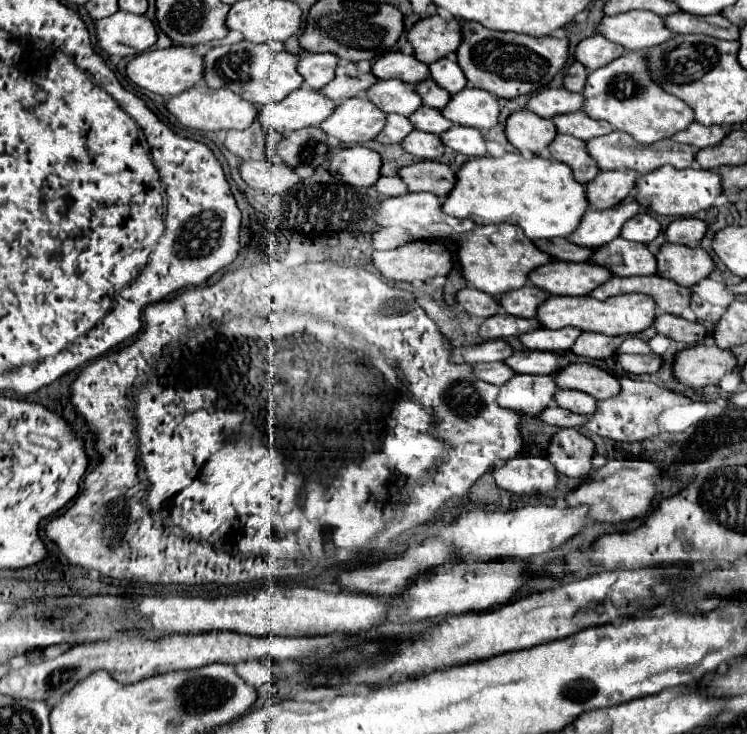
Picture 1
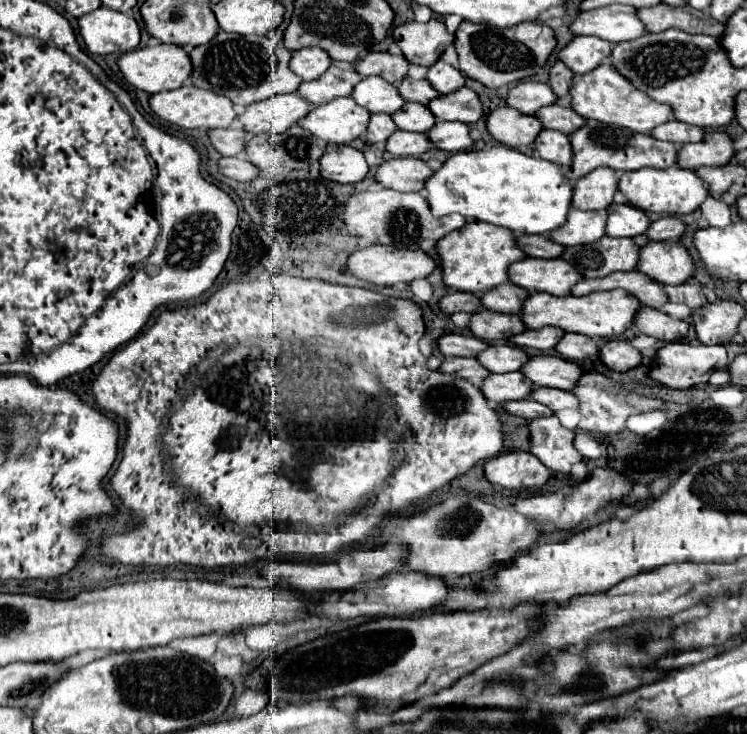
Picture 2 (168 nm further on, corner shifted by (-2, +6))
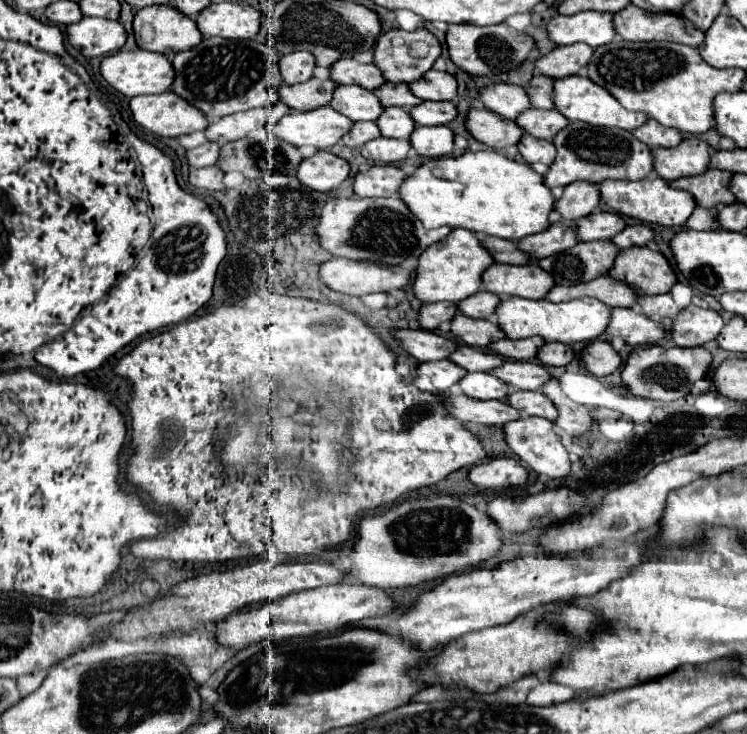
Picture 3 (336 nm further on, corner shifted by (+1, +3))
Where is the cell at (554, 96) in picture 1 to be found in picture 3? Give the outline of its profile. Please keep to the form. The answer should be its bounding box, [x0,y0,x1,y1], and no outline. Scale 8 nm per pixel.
[478,83,530,119]

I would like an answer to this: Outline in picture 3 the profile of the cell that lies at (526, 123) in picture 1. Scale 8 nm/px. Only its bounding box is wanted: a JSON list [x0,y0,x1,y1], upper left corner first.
[466,107,524,149]

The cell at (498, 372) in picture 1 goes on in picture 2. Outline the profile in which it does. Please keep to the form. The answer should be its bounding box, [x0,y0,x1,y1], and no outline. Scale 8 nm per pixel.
[439,358,491,384]

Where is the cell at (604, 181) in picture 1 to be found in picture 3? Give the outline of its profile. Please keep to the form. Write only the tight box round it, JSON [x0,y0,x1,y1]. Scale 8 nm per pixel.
[554,181,600,221]

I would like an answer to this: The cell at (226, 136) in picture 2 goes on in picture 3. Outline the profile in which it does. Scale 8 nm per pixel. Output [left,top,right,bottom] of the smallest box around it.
[186,141,220,169]

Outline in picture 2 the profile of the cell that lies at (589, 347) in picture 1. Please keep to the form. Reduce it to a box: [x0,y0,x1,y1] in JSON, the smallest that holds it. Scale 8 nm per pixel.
[555,334,599,360]

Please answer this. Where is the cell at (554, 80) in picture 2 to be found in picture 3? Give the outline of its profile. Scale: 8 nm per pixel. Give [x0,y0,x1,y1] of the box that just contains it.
[526,75,554,109]

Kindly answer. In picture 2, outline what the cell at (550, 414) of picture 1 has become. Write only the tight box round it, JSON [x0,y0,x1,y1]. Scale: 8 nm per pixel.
[503,398,553,420]

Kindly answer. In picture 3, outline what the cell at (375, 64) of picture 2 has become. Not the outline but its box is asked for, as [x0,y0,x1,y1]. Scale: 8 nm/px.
[330,59,384,91]

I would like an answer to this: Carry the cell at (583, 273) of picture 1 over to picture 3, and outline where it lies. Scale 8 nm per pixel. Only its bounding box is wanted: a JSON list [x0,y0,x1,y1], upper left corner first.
[482,263,554,299]

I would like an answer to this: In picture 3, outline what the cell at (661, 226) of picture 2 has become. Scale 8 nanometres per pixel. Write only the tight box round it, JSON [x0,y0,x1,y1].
[612,225,654,251]

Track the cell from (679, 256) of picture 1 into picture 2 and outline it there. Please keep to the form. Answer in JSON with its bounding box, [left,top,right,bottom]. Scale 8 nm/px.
[637,242,695,284]

